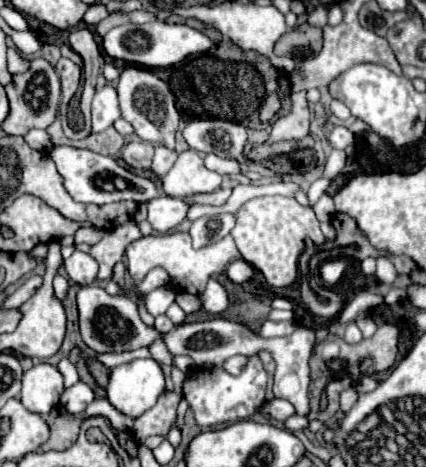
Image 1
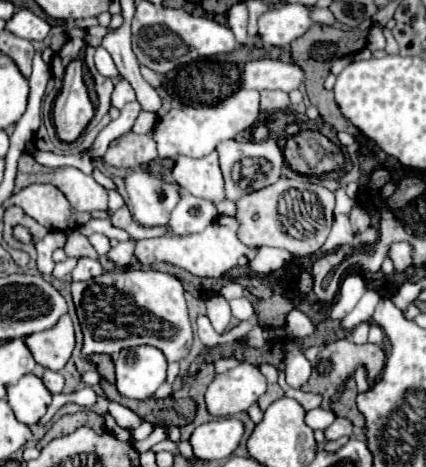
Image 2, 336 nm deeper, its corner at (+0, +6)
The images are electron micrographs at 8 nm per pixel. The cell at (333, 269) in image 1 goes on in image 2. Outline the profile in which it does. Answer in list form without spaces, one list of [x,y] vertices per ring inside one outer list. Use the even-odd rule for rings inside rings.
[[[347,273],[341,281],[339,287],[339,295],[331,305],[331,317],[333,319],[343,319],[347,313],[353,311],[353,307],[357,305],[357,301],[363,297],[363,293],[367,291],[367,281],[363,275],[359,273]]]

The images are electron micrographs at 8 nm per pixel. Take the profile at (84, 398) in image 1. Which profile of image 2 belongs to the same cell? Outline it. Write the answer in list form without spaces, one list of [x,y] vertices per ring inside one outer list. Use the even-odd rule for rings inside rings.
[[[45,371],[43,375],[43,383],[47,385],[47,389],[57,395],[57,393],[63,393],[63,387],[65,387],[65,377],[61,373],[55,373],[55,371]]]

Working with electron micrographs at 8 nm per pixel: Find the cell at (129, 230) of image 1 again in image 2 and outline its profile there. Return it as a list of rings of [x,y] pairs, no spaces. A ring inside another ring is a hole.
[[[73,231],[69,235],[67,245],[65,245],[65,253],[67,253],[67,257],[91,257],[91,259],[97,259],[97,251],[87,241],[87,237],[83,233],[79,233],[79,231]]]

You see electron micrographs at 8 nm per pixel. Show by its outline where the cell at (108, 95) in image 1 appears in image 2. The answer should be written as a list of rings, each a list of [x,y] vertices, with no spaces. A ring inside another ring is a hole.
[[[119,79],[117,85],[115,85],[115,89],[113,89],[113,95],[111,95],[111,107],[121,109],[125,103],[129,103],[133,99],[135,99],[135,91],[131,89],[131,85],[127,81]]]

